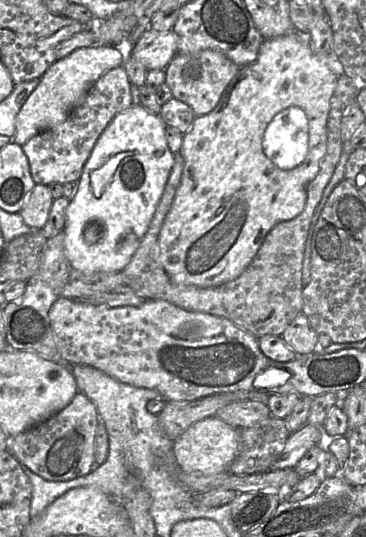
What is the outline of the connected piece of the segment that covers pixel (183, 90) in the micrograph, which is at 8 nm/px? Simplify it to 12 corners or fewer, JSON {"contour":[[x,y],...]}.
{"contour":[[222,52],[176,54],[165,83],[196,116],[240,67]]}

